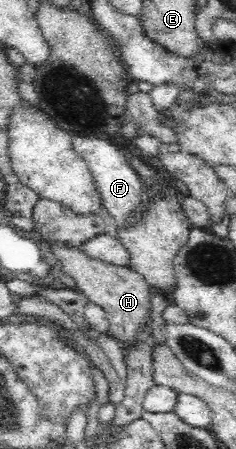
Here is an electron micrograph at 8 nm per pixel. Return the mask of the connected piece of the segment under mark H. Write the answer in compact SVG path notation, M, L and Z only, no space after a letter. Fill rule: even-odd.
M51 243L51 251L61 263L65 275L75 280L76 288L93 303L102 307L107 313L110 324L108 335L117 340L123 347L133 345L137 341L137 332L147 329L151 312L151 291L153 289L140 273L129 269L128 266L118 266L104 263L95 258L89 258L85 251L77 246L67 246L61 243Z

